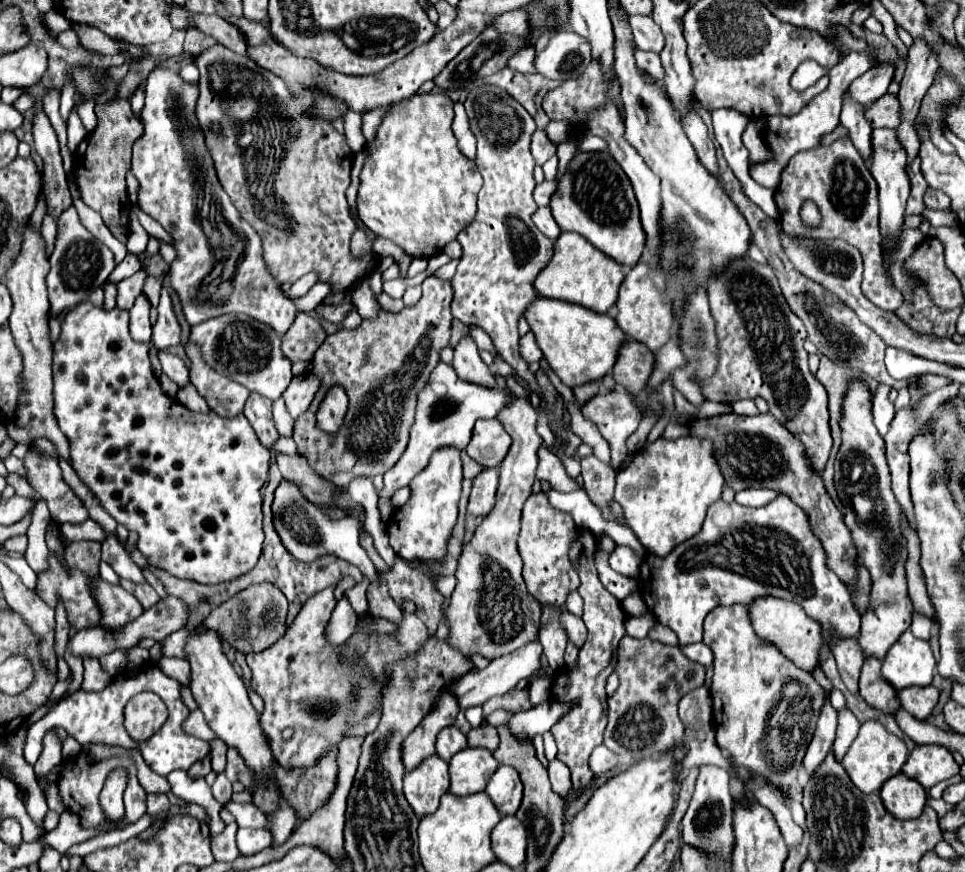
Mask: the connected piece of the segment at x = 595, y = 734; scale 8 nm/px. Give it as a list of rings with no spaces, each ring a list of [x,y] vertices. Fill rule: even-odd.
[[[586,528],[576,530],[576,532],[578,532],[578,536],[572,542],[572,548],[570,548],[570,562],[580,576],[578,592],[584,598],[582,620],[588,628],[588,640],[578,654],[576,668],[572,668],[572,670],[562,668],[562,670],[556,672],[556,678],[554,678],[554,684],[552,684],[554,698],[556,700],[578,698],[578,706],[574,706],[566,716],[560,718],[552,726],[552,732],[554,732],[556,744],[558,744],[558,756],[556,758],[570,768],[572,786],[574,786],[574,790],[580,790],[594,776],[592,770],[588,768],[588,756],[592,754],[592,750],[596,746],[602,744],[602,734],[604,734],[604,728],[606,728],[606,700],[608,700],[608,696],[604,692],[604,686],[606,686],[608,676],[614,670],[618,642],[626,632],[624,632],[624,610],[620,606],[620,600],[616,600],[610,592],[606,592],[606,588],[598,580],[598,572],[594,568],[594,554],[590,552],[590,546],[594,544],[596,538]],[[584,540],[590,542],[590,546],[586,546]]]

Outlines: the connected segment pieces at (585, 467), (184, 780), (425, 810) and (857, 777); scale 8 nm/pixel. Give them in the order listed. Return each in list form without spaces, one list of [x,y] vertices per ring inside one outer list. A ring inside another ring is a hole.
[[[588,456],[580,464],[582,464],[584,490],[586,490],[588,498],[592,500],[592,504],[596,504],[602,510],[606,520],[616,520],[608,510],[608,504],[614,498],[616,472],[610,466],[606,466],[604,462],[600,462],[596,456]]]
[[[174,770],[166,776],[166,780],[170,782],[170,788],[176,796],[184,798],[186,802],[196,802],[200,806],[204,806],[204,810],[208,812],[210,817],[209,834],[214,837],[222,833],[226,824],[220,818],[220,808],[222,804],[218,804],[210,792],[210,788],[206,786],[204,778],[200,780],[192,780],[184,770]]]
[[[432,754],[418,768],[404,774],[404,796],[414,808],[416,816],[434,814],[440,804],[440,796],[448,792],[448,764],[440,756]]]
[[[868,720],[860,726],[860,732],[856,736],[856,740],[852,742],[852,746],[848,748],[846,756],[842,758],[842,766],[844,770],[848,772],[850,780],[864,792],[864,794],[872,794],[872,792],[878,792],[880,786],[896,776],[902,768],[902,764],[906,762],[906,756],[908,756],[908,750],[906,750],[906,744],[896,738],[894,734],[890,734],[880,722],[876,720]]]

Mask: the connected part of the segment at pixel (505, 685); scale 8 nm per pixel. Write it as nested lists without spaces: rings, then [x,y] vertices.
[[[534,640],[530,644],[524,644],[518,652],[510,652],[506,656],[498,656],[494,658],[484,670],[474,670],[468,672],[462,680],[458,680],[458,684],[448,686],[448,690],[458,698],[462,708],[470,708],[470,706],[482,706],[486,700],[494,698],[494,696],[502,696],[508,690],[512,690],[516,686],[518,680],[528,678],[541,670],[540,658],[542,655],[542,645],[540,640]]]

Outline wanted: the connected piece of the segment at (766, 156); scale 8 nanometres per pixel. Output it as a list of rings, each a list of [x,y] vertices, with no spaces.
[[[750,120],[742,140],[750,152],[750,164],[758,164],[758,160],[770,160],[770,152],[766,152],[766,144],[762,140],[758,126],[756,126],[756,120]]]

